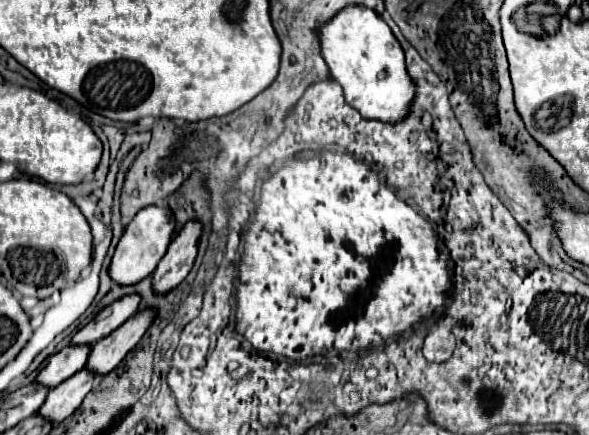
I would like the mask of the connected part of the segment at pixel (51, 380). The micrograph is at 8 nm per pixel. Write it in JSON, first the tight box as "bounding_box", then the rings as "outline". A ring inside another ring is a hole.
{"bounding_box":[34,346,90,390],"outline":[[[66,346],[64,350],[60,350],[50,358],[50,362],[36,376],[34,384],[44,386],[48,390],[56,388],[58,384],[62,384],[64,380],[68,380],[70,376],[74,376],[84,368],[88,352],[90,346]]]}

